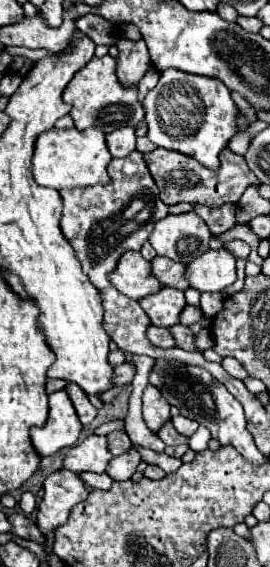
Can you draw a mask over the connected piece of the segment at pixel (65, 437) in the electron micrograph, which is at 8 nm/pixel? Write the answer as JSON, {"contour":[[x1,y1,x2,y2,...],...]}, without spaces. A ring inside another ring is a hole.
{"contour":[[66,389,50,393,48,403,50,403,50,415,46,425,30,429,32,445,42,457,48,457,60,451,62,447,72,447,82,431,82,423,78,421,76,409]]}

